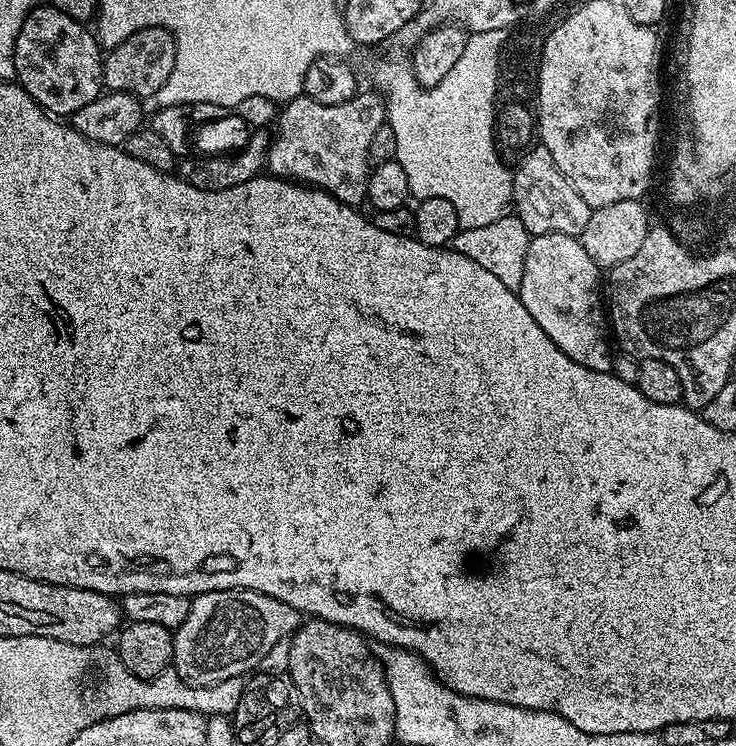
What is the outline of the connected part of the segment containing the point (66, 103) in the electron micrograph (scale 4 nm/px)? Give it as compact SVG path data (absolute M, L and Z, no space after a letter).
M41 6L32 11L22 22L22 30L14 46L15 79L20 87L26 89L49 113L60 118L71 118L82 106L90 106L102 95L104 88L104 56L102 45L91 31L88 32L81 21L62 14L62 10L51 6Z

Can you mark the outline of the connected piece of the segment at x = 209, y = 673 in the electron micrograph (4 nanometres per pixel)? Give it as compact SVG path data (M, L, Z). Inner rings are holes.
M231 588L203 592L191 597L189 613L182 624L174 630L171 663L185 682L196 687L206 687L207 684L214 684L231 676L244 676L256 670L251 668L260 668L274 644L288 640L301 623L302 613L297 608L258 590Z

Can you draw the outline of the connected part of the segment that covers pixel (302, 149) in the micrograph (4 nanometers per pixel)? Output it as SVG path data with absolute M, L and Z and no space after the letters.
M375 91L374 93L363 92L351 96L346 102L338 102L334 106L318 104L303 94L287 101L279 109L278 119L274 124L276 136L274 132L268 146L267 171L273 176L291 178L309 186L322 188L325 192L331 192L343 204L360 206L361 203L363 205L368 195L370 142L374 139L374 133L386 123L386 101L383 95Z

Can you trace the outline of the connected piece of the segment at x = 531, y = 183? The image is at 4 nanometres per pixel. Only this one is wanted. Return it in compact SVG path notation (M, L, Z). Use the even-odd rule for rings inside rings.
M532 146L521 156L524 157L521 158L520 165L515 165L512 173L512 202L515 215L520 217L529 234L541 236L546 232L580 233L586 222L590 222L594 209L564 176L550 150L543 146Z

